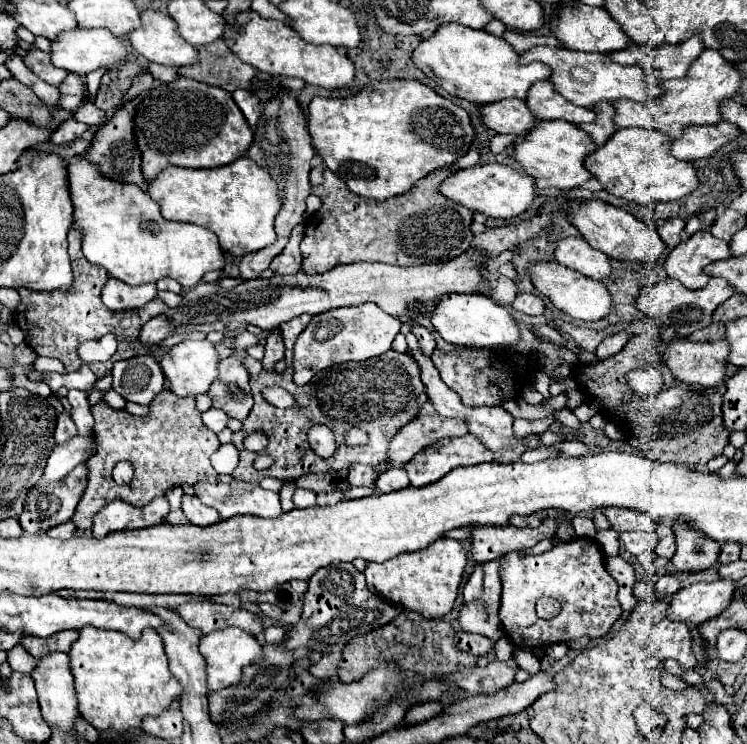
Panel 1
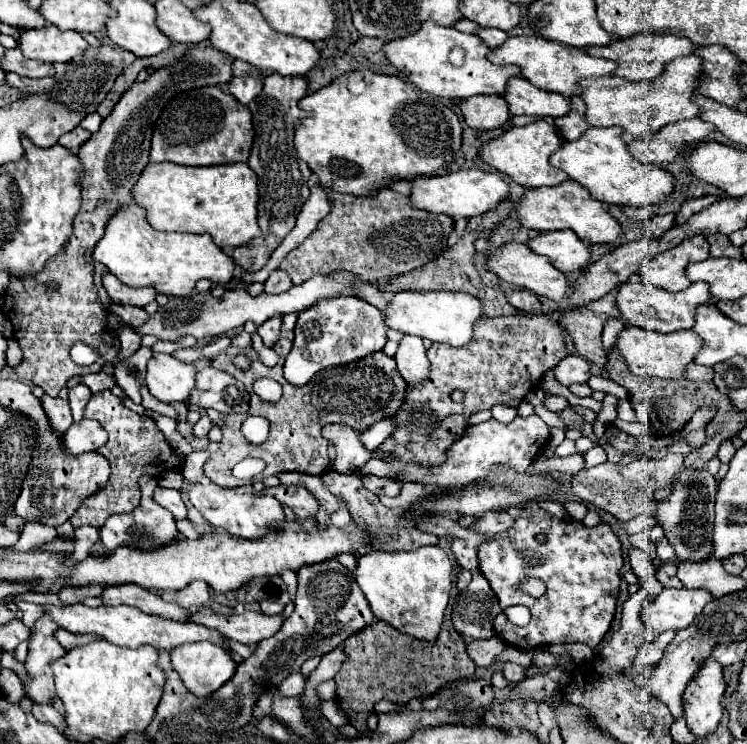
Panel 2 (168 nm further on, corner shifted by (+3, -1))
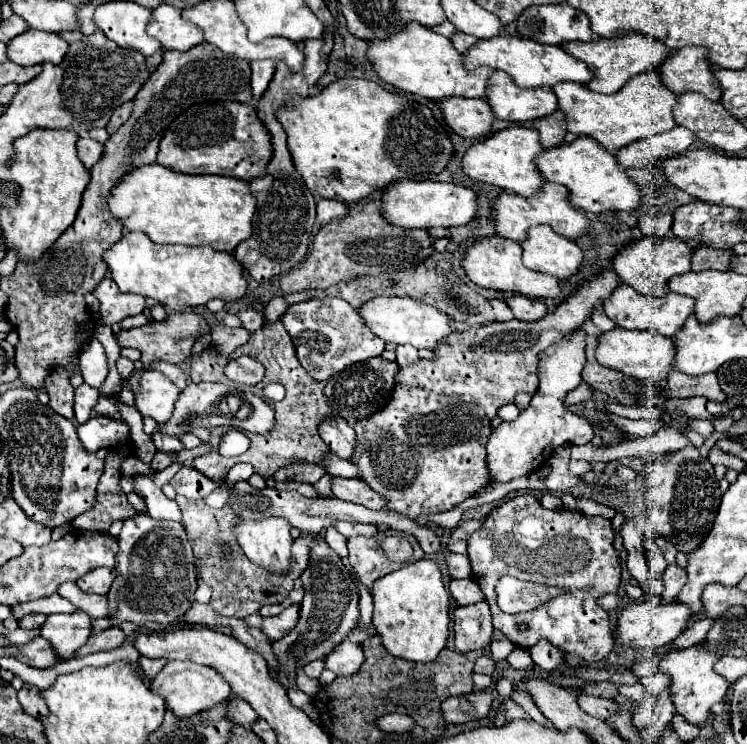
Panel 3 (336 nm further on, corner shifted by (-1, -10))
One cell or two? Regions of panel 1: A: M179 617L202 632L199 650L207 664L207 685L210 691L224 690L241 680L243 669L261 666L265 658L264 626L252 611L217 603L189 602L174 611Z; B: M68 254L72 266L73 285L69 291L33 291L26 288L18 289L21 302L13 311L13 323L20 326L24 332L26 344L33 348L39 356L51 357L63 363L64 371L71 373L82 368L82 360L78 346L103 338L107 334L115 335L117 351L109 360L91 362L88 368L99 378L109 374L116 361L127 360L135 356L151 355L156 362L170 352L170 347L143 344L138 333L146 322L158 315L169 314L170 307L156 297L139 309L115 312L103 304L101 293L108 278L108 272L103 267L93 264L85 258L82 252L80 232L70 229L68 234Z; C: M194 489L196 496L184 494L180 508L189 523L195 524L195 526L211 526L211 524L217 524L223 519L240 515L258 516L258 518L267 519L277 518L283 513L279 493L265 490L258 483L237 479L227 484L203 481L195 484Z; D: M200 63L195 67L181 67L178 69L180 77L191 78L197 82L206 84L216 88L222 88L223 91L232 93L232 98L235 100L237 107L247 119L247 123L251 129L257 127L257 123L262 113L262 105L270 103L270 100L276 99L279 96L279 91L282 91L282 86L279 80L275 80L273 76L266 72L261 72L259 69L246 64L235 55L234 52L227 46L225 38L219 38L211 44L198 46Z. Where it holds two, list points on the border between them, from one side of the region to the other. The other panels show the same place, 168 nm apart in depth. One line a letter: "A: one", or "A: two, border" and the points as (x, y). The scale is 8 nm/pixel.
A: two, border (202, 635), (218, 628), (234, 625), (262, 638)
B: one
C: two, border (195, 498), (212, 507), (224, 518)
D: two, border (232, 93), (237, 88), (246, 89), (259, 100), (261, 105)

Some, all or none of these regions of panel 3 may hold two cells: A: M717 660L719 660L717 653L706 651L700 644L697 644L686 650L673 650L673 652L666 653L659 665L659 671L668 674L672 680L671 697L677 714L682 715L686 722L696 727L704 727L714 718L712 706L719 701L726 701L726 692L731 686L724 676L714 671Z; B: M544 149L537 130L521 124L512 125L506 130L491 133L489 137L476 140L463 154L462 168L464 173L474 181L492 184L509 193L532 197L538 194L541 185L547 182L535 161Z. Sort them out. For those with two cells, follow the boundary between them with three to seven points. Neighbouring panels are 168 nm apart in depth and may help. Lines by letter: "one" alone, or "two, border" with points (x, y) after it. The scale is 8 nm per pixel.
A: one
B: one

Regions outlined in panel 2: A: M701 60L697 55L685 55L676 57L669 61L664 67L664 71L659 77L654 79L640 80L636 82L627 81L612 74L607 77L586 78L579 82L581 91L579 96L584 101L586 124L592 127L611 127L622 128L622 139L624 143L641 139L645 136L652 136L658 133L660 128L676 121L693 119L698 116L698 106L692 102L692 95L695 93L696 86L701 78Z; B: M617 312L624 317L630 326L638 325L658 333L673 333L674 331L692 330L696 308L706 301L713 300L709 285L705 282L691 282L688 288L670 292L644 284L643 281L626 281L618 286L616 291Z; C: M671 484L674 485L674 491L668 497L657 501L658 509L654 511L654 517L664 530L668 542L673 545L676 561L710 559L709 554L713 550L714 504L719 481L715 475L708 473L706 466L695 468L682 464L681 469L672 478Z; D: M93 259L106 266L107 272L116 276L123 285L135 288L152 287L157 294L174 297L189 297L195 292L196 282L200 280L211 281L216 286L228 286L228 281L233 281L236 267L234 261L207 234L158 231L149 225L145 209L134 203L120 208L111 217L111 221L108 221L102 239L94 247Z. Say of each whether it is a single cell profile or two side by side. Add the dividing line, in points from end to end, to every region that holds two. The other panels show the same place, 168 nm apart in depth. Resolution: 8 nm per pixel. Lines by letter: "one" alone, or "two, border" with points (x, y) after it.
A: one
B: one
C: one
D: one

